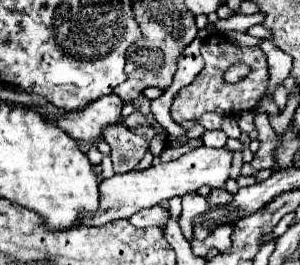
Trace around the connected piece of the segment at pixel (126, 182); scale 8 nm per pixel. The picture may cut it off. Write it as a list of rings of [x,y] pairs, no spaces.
[[[194,148],[172,162],[160,162],[150,166],[144,172],[128,172],[128,174],[116,174],[108,180],[100,182],[100,206],[94,214],[86,214],[82,218],[82,224],[86,226],[102,226],[106,222],[114,222],[120,218],[130,218],[138,210],[158,206],[164,200],[170,200],[174,196],[184,196],[188,192],[196,192],[200,186],[210,188],[224,188],[224,182],[230,176],[230,162],[232,152],[226,148]]]

